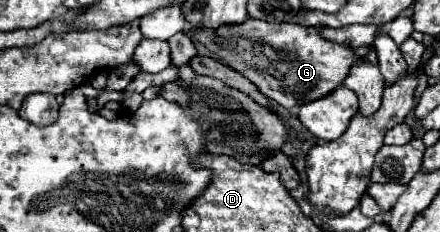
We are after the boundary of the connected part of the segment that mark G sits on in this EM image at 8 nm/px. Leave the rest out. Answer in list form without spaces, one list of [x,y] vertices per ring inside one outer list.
[[[249,18],[243,24],[221,26],[217,30],[193,28],[187,36],[197,38],[227,66],[249,78],[267,98],[275,100],[283,108],[301,106],[327,96],[343,84],[353,62],[363,60],[353,52],[353,48],[337,42],[333,44],[321,38],[317,28],[305,28],[299,24],[269,24]]]

